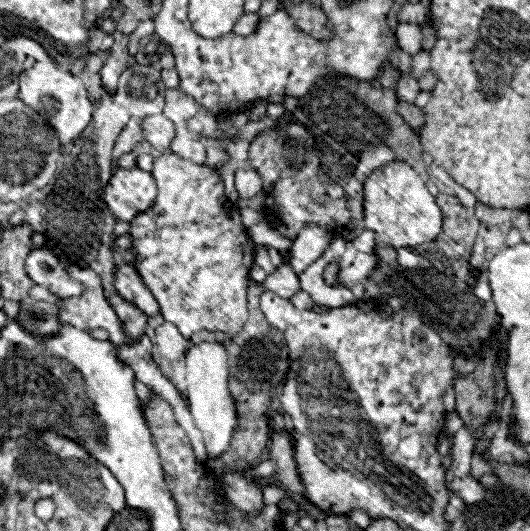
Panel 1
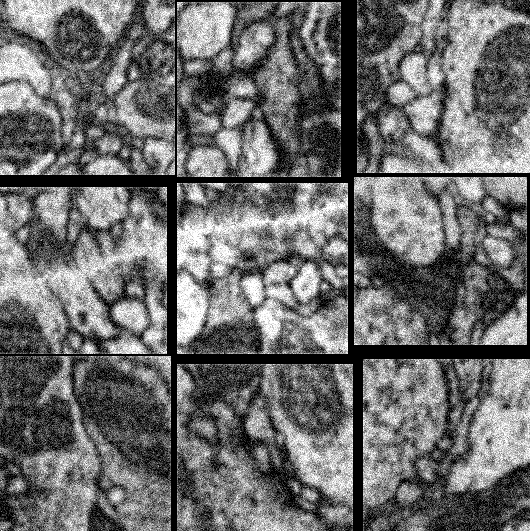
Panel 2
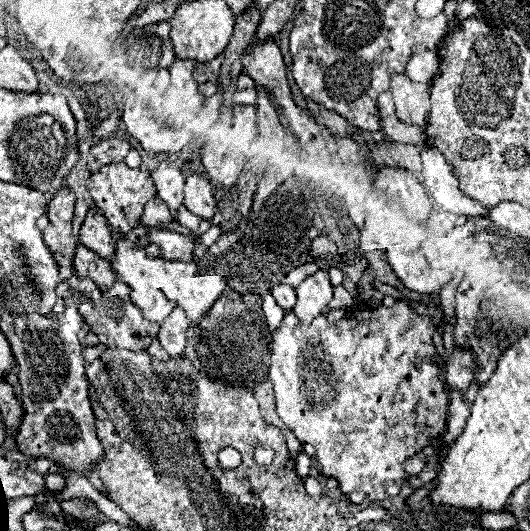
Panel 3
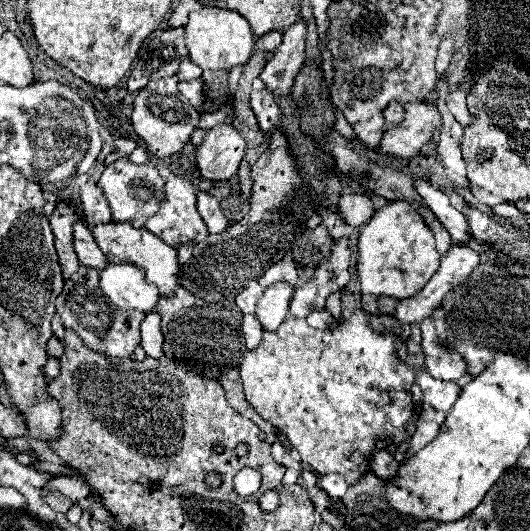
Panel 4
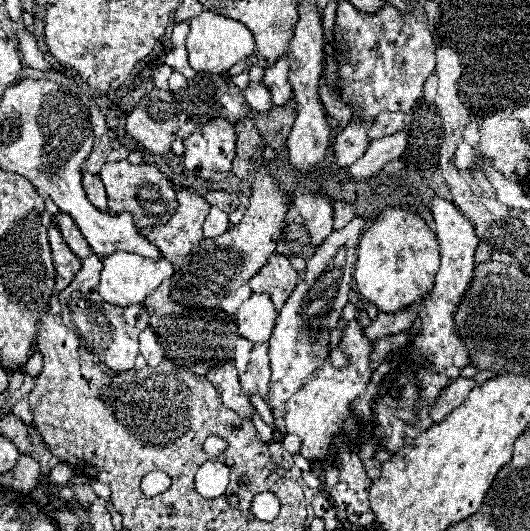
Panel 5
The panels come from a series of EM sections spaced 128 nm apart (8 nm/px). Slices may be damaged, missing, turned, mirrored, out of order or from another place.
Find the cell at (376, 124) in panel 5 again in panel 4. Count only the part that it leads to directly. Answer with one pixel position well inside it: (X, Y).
(394, 115)

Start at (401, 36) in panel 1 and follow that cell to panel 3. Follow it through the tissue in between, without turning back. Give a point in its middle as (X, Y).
(412, 101)

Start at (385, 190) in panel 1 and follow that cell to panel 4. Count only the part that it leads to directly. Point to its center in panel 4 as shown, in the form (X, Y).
(398, 255)

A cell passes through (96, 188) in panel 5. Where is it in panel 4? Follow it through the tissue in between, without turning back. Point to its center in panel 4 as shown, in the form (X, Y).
(96, 206)

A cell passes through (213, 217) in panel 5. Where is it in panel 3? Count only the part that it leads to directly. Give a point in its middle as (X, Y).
(199, 198)

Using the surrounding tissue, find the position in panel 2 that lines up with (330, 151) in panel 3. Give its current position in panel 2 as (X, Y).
(331, 157)

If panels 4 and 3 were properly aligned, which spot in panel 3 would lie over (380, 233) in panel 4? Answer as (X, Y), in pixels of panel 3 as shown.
(376, 238)

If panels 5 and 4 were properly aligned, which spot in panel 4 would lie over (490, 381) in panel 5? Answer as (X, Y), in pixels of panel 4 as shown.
(490, 381)

